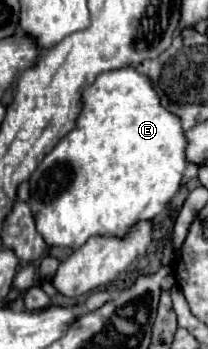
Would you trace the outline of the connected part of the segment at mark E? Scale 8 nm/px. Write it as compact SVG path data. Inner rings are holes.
M133 66L99 74L93 86L83 94L83 110L77 118L77 126L41 160L29 180L29 206L35 214L37 232L49 246L77 250L91 236L121 236L135 222L157 218L181 188L189 164L185 148L187 136L181 128L181 120L161 106L149 76L139 74Z

